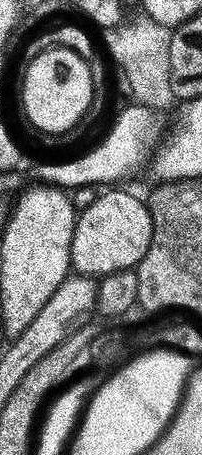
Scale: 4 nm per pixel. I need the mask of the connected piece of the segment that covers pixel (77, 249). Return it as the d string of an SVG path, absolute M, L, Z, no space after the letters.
M122 187L99 192L96 203L77 214L70 248L70 264L79 274L101 279L112 272L133 269L152 243L152 215L145 200L125 193Z

